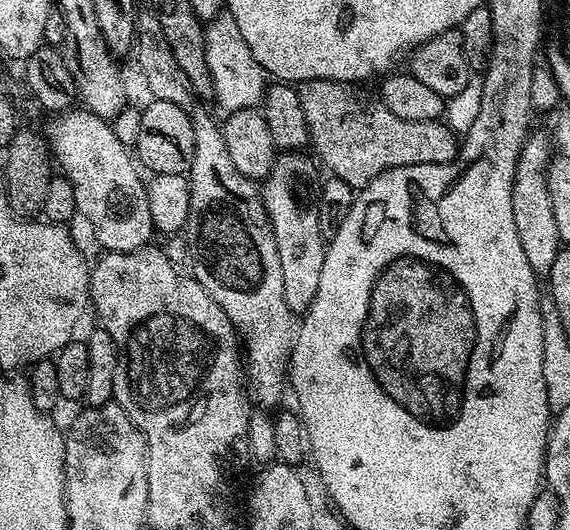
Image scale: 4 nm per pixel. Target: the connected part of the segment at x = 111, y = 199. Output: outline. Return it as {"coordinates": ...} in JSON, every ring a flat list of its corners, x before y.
{"coordinates":[[87,109,76,110,69,110,55,118,58,120,46,135,57,166,61,166,61,172,73,186,77,214,84,215,94,227,96,239,103,250,116,253,139,252,153,240,155,233,153,219,150,217,147,184,141,179,129,148,127,151,117,133,110,127,112,125]]}

